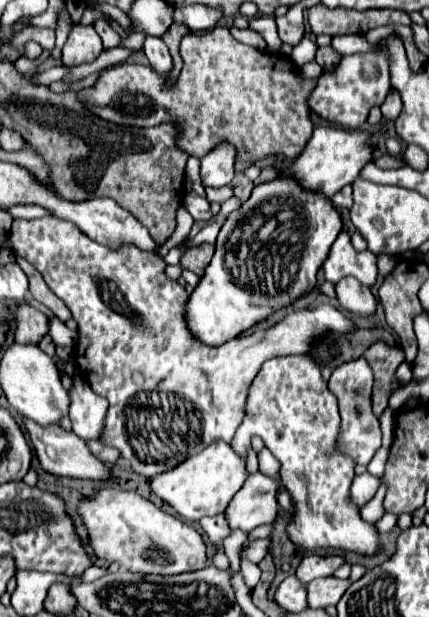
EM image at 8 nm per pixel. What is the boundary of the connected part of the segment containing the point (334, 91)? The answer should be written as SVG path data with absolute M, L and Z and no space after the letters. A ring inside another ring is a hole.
M378 47L370 53L344 55L332 71L322 71L316 79L316 87L308 97L308 107L322 119L344 129L360 129L366 125L370 109L384 103L390 85L390 55L386 47Z

